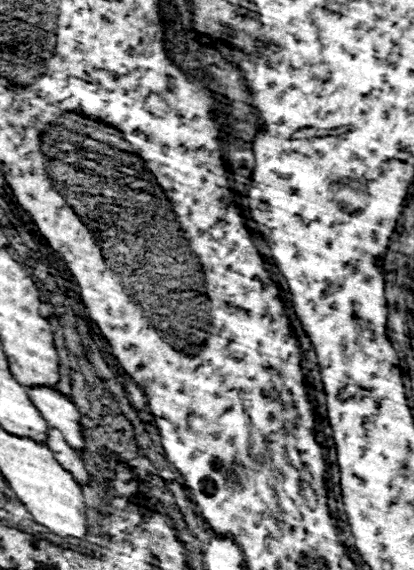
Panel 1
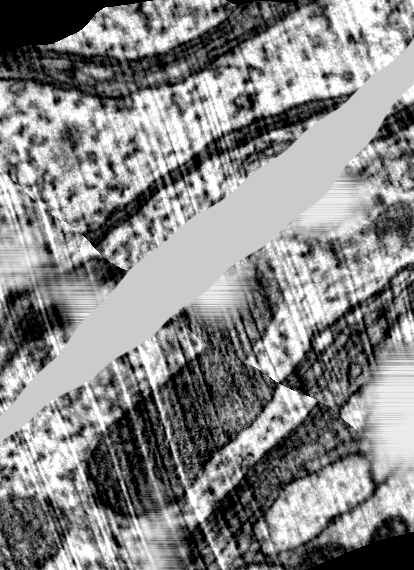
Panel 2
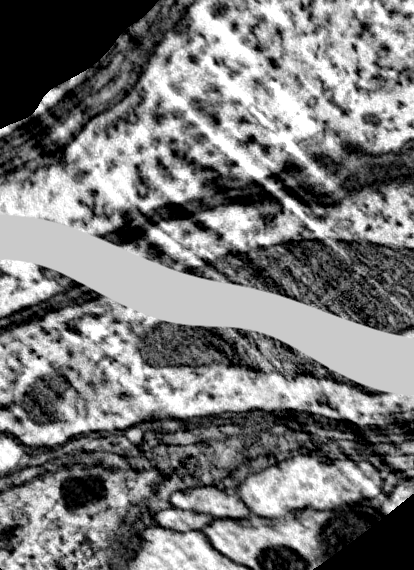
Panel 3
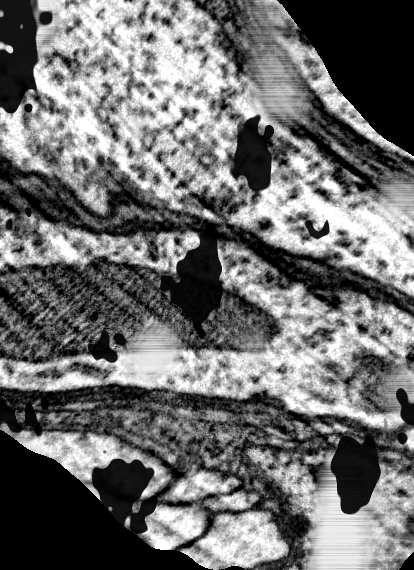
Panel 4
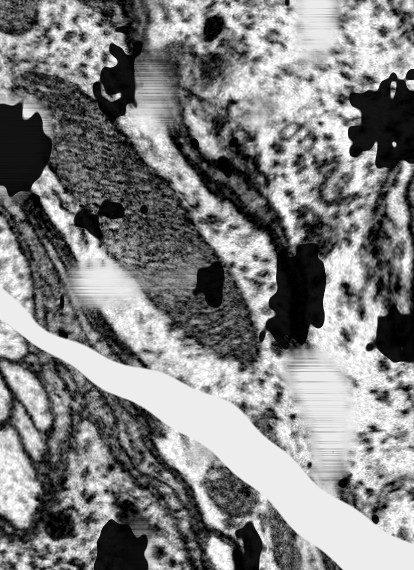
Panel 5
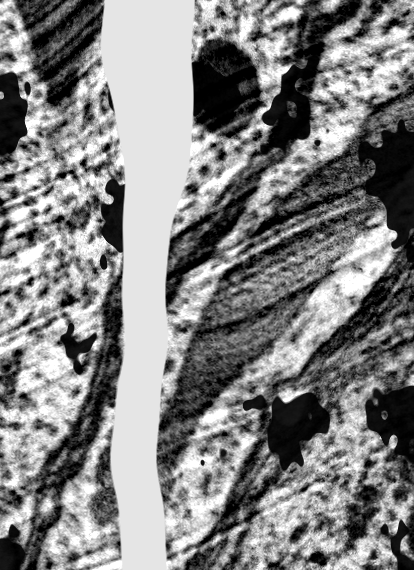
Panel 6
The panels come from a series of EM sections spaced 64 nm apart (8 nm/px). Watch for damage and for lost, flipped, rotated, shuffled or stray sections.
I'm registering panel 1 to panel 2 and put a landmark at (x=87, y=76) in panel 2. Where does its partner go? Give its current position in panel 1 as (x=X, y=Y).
(x=408, y=229)

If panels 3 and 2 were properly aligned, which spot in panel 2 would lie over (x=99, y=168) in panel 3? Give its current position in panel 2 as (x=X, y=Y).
(x=166, y=120)

